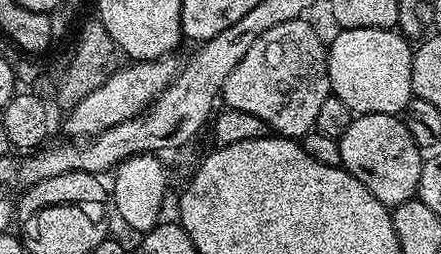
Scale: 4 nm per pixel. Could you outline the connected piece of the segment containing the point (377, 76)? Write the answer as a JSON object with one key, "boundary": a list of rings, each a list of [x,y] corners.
{"boundary":[[[342,28],[338,36],[328,41],[329,86],[332,95],[339,97],[355,114],[394,114],[404,113],[407,102],[414,99],[411,86],[411,62],[413,48],[410,41],[400,31],[392,28]]]}

